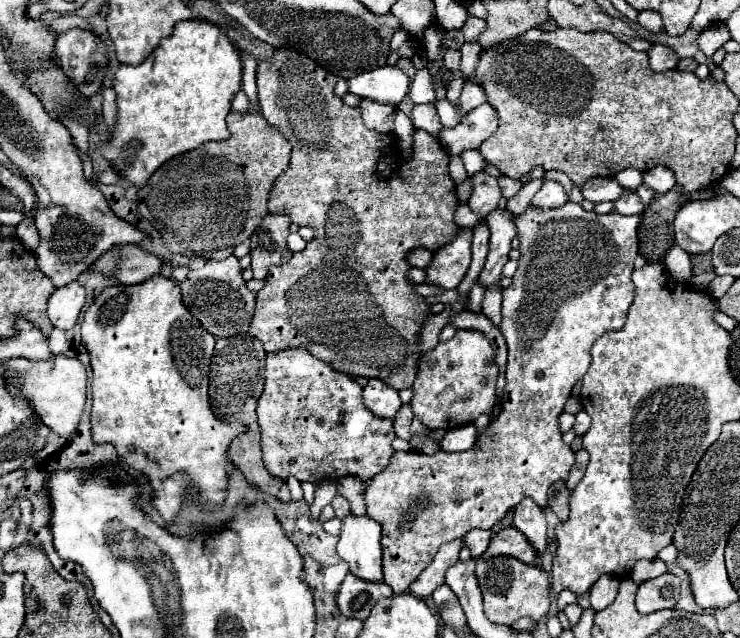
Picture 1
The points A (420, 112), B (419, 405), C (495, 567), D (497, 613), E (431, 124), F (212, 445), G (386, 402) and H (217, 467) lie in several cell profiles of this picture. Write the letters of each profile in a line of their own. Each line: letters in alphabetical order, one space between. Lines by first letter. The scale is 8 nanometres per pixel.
A E
B
C D
F H
G

